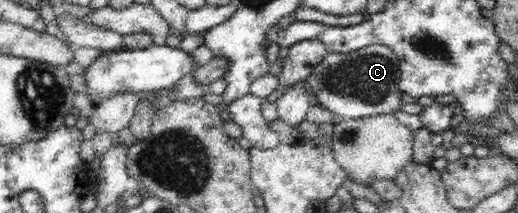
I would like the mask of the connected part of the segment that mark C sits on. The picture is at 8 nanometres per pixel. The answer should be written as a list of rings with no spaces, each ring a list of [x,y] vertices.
[[[372,44],[348,53],[327,53],[306,82],[315,91],[316,103],[329,109],[337,119],[360,119],[401,110],[400,78],[400,62],[394,50]]]

